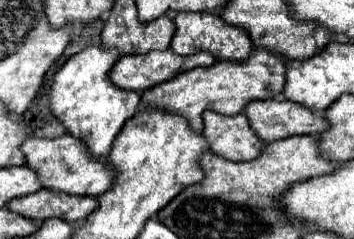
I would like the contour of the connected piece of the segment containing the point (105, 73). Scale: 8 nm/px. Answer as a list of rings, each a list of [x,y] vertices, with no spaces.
[[[90,46],[72,58],[56,72],[50,88],[50,110],[66,126],[66,130],[84,140],[92,154],[108,156],[116,136],[120,134],[126,120],[130,120],[140,106],[140,92],[124,90],[112,84],[110,70],[120,58],[116,48]]]

